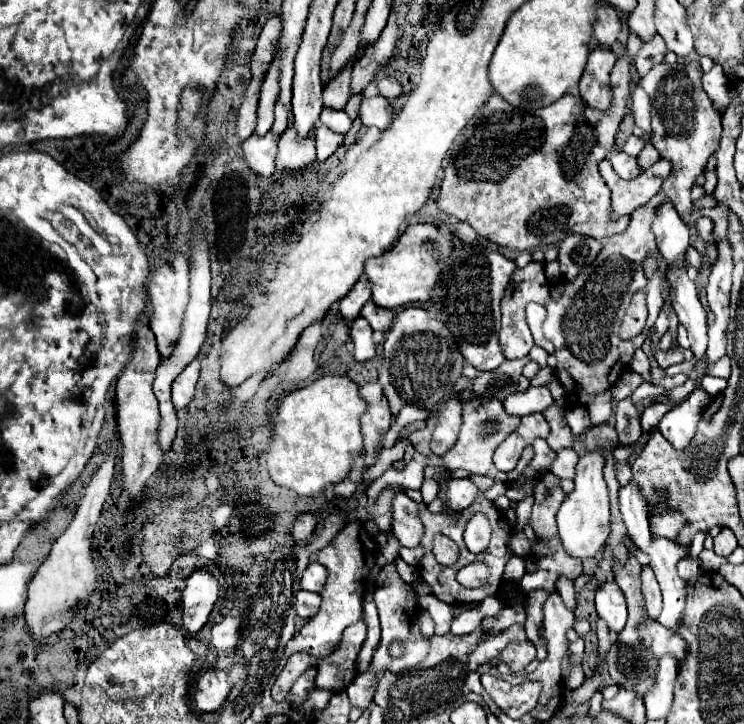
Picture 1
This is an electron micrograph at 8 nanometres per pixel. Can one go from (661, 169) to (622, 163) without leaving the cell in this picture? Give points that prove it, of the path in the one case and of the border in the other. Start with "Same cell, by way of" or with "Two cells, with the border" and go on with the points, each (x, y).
Two cells, with the border (607, 159), (611, 162), (612, 167), (620, 178), (624, 180), (637, 178), (642, 171)

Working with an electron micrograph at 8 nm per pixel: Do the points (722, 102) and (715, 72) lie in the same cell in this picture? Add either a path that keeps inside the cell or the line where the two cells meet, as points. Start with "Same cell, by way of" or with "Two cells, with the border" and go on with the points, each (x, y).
Same cell, by way of (718, 91)

